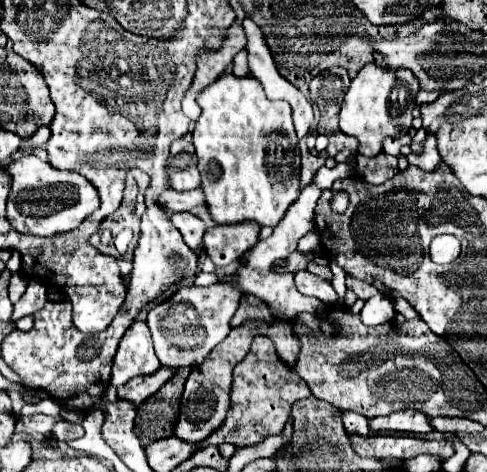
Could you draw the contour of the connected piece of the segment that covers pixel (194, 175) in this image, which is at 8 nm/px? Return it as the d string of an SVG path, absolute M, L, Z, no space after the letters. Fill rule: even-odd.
M189 149L179 151L179 159L167 167L171 175L171 187L175 191L191 191L201 185L201 175L197 169L197 157Z

